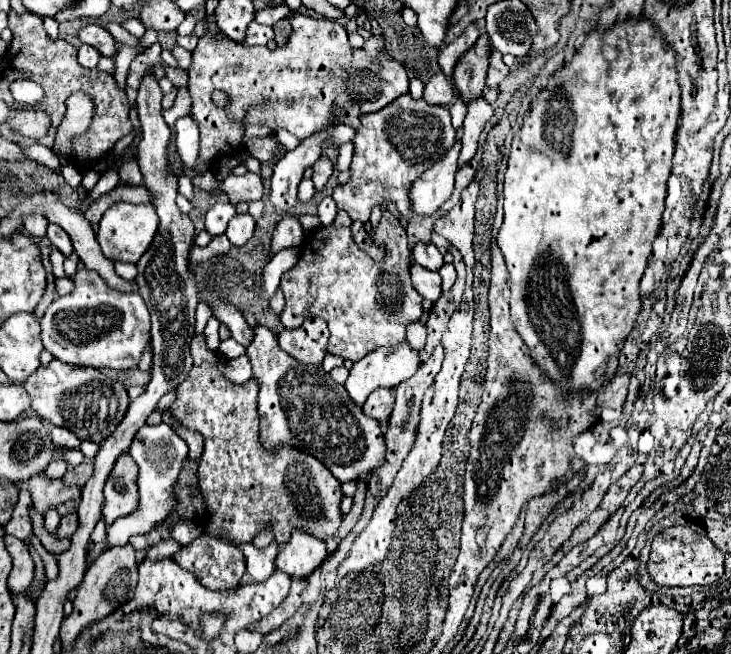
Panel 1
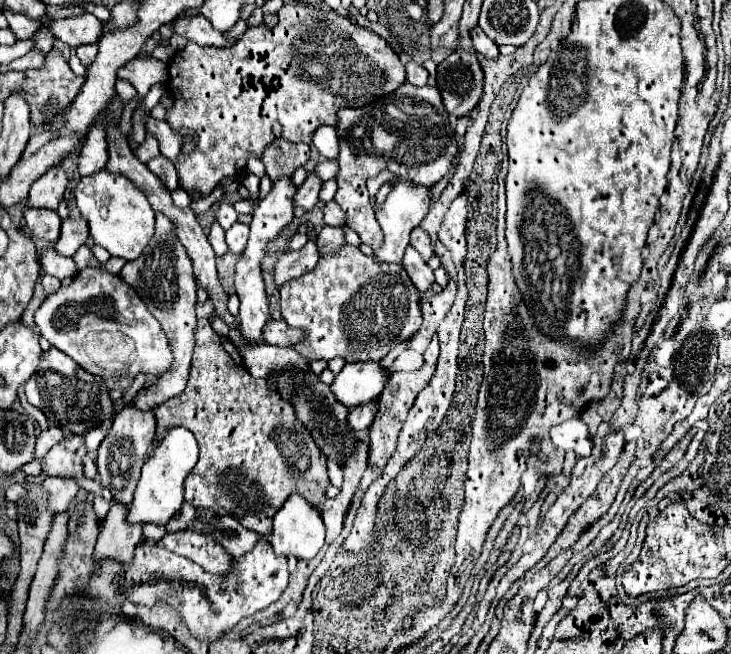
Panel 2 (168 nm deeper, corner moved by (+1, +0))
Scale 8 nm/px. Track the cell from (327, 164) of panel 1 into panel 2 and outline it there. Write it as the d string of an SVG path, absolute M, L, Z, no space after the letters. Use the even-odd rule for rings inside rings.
M309 174L305 178L305 182L297 188L297 194L293 196L293 206L303 208L305 212L309 212L317 204L319 190L321 190L321 180L315 174Z

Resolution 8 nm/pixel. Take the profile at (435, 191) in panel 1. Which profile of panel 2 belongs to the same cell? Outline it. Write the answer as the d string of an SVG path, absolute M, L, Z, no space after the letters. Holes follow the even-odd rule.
M399 180L387 194L385 202L375 204L375 216L383 230L383 244L381 244L381 248L373 250L373 258L377 262L401 262L403 252L409 246L411 230L421 224L421 220L425 218L427 212L429 212L429 188L413 186L407 180Z

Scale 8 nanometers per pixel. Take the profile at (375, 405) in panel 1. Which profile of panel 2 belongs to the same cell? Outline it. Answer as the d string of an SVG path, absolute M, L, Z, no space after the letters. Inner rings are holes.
M373 400L373 402L369 402L369 404L355 406L355 408L349 410L349 430L351 430L355 436L363 434L363 432L371 426L371 422L373 422L373 418L375 418L375 414L377 414L377 406L379 406L377 400Z

